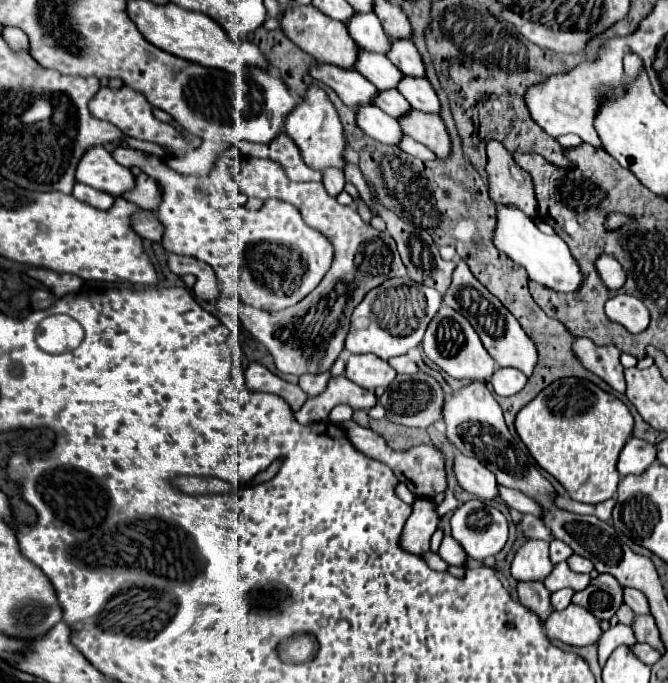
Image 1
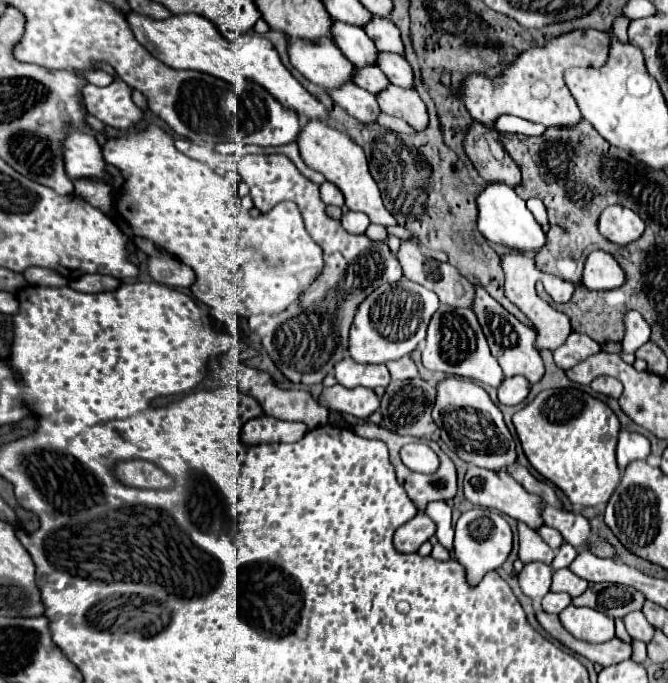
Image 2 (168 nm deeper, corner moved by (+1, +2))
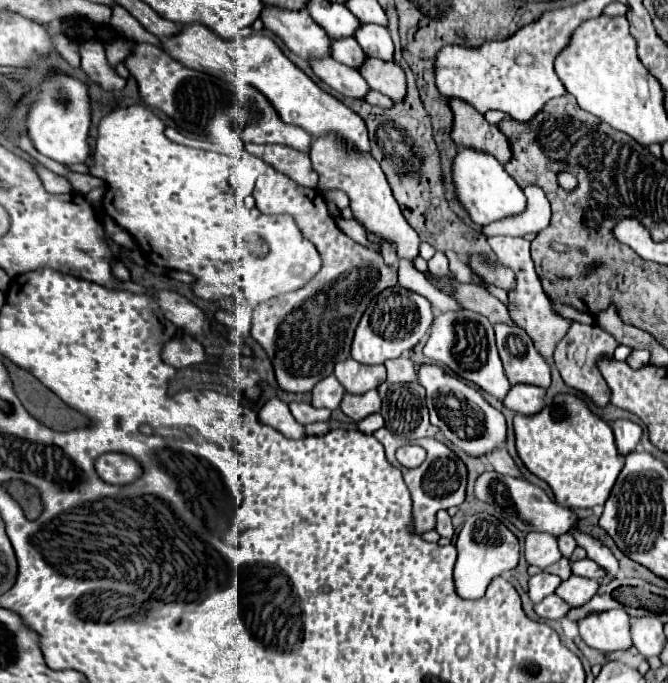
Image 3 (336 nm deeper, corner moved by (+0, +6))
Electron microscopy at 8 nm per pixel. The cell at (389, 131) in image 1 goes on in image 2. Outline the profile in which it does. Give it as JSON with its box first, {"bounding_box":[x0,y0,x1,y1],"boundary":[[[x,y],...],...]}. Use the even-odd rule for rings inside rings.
{"bounding_box":[326,82,380,124],"boundary":[[[344,82],[340,88],[328,88],[326,92],[338,106],[342,106],[348,114],[358,118],[360,122],[364,124],[376,122],[380,108],[376,106],[376,96],[370,94],[368,90],[360,88],[354,82]]]}

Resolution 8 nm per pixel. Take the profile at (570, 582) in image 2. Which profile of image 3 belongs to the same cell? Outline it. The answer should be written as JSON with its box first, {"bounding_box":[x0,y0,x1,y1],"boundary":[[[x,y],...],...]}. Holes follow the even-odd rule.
{"bounding_box":[555,574,599,608],"boundary":[[[571,574],[567,580],[561,582],[561,586],[555,590],[563,600],[567,600],[573,608],[585,604],[599,588],[599,582],[593,582],[589,578],[581,578]]]}

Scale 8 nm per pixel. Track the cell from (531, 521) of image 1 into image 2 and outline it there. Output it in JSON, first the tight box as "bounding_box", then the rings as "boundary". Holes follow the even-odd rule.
{"bounding_box":[538,526,564,550],"boundary":[[[542,526],[542,528],[538,530],[538,534],[542,536],[542,540],[544,540],[552,550],[558,550],[558,548],[560,548],[560,544],[564,542],[564,540],[560,538],[560,532],[552,530],[550,526]]]}

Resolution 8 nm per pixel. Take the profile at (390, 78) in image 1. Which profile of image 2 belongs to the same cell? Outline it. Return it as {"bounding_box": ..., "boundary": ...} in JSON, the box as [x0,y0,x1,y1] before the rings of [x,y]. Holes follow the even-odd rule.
{"bounding_box":[330,20,376,68],"boundary":[[[332,20],[330,38],[354,66],[362,68],[376,64],[376,46],[372,46],[372,40],[360,26]]]}

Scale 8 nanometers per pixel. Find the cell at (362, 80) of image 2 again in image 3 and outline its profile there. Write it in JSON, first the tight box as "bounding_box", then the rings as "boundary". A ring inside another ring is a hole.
{"bounding_box":[333,38,365,70],"boundary":[[[345,38],[345,40],[335,40],[333,42],[333,58],[345,66],[351,66],[355,70],[359,70],[365,62],[365,52],[361,50],[361,46],[357,46],[357,42],[353,38]]]}

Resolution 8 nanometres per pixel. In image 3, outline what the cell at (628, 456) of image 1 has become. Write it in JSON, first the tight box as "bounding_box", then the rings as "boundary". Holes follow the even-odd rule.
{"bounding_box":[611,420,643,456],"boundary":[[[615,420],[611,424],[611,428],[613,428],[615,444],[617,444],[617,450],[619,450],[621,456],[631,454],[633,450],[637,450],[637,446],[641,442],[641,436],[643,436],[641,426],[637,426],[631,420]]]}

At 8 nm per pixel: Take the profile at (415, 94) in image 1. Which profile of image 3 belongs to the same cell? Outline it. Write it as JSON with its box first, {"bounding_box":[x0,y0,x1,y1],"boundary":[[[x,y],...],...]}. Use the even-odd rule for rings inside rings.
{"bounding_box":[355,24,393,62],"boundary":[[[361,24],[361,28],[355,34],[355,40],[363,48],[363,52],[371,58],[381,58],[385,62],[393,62],[393,40],[389,36],[389,30],[375,24]]]}

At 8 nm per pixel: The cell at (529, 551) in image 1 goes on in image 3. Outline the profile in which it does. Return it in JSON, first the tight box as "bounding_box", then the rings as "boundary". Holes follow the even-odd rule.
{"bounding_box":[529,572,561,602],"boundary":[[[539,572],[535,576],[529,578],[529,598],[533,602],[541,602],[545,596],[553,594],[555,588],[561,584],[561,578],[555,574],[547,574],[547,572]]]}

